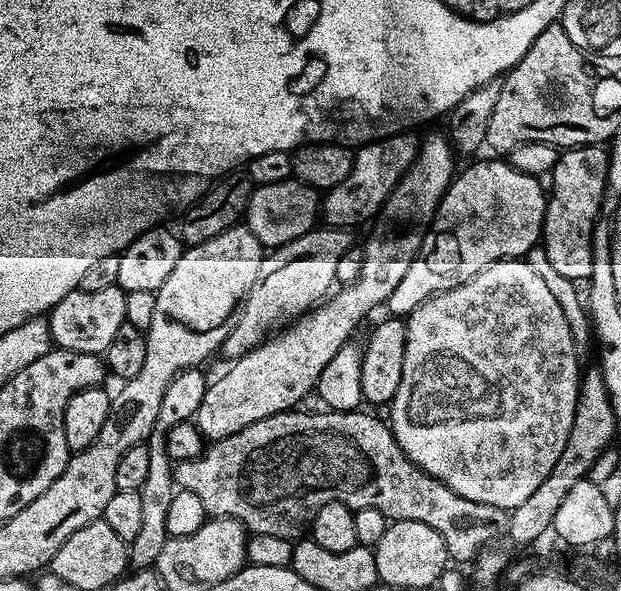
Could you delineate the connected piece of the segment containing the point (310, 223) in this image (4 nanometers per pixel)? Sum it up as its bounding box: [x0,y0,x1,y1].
[246,178,322,250]

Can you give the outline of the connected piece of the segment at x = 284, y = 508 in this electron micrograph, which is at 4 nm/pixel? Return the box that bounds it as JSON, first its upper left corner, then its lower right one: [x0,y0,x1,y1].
[174,410,501,564]

